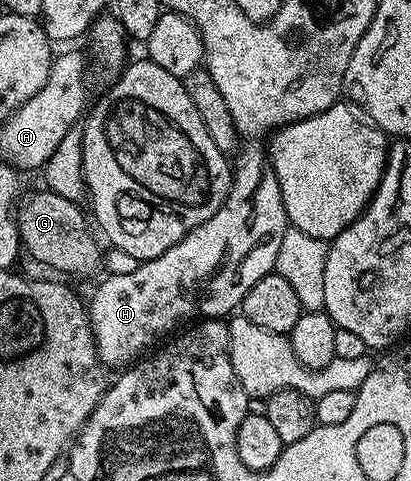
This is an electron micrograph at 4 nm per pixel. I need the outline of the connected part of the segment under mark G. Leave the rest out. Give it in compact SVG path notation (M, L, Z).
M46 189L35 191L25 199L18 204L17 222L19 241L26 254L28 251L41 266L64 271L67 275L91 275L95 270L100 270L101 250L99 251L99 243L95 240L96 232L85 211L83 216L76 200L66 199Z

